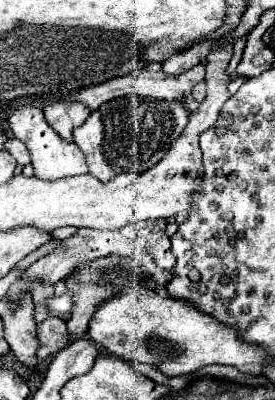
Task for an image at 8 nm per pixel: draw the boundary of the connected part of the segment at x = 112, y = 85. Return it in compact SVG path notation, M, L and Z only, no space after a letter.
M196 65L182 75L166 75L162 71L154 73L154 71L142 69L142 71L136 71L136 73L128 73L124 77L116 77L116 79L110 79L106 83L94 85L94 87L86 87L80 93L68 97L68 99L84 103L90 111L98 109L102 103L106 103L110 99L118 99L118 97L124 97L124 95L142 95L142 97L154 97L154 99L186 99L186 95L192 91L192 87L198 85L200 81L202 81L202 65Z

